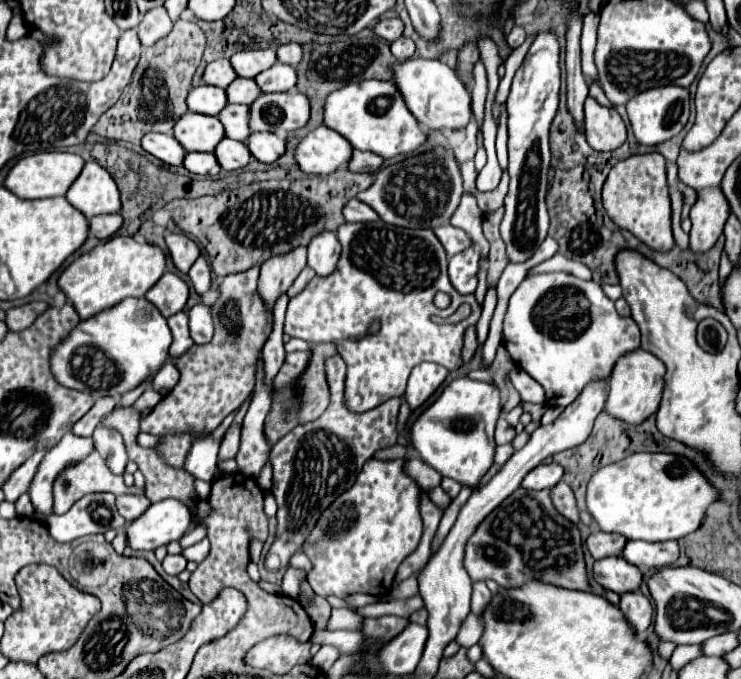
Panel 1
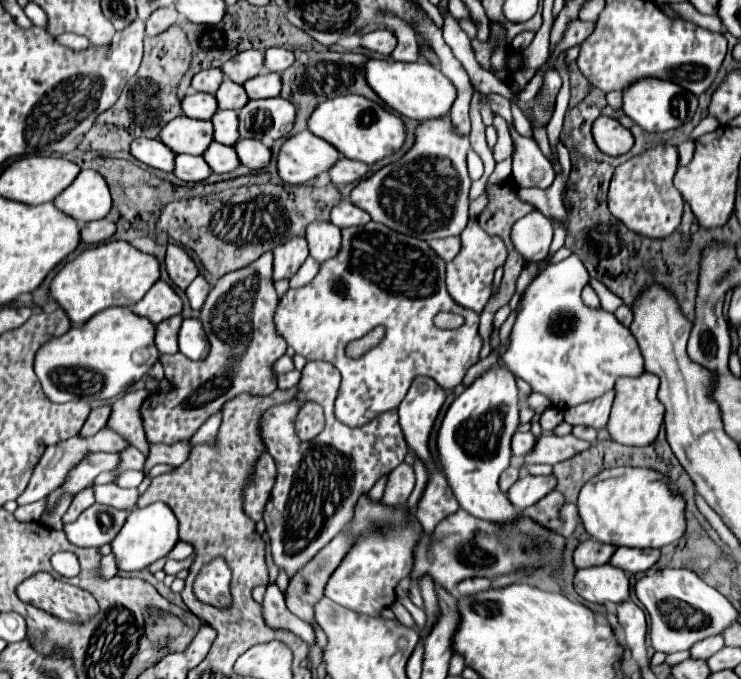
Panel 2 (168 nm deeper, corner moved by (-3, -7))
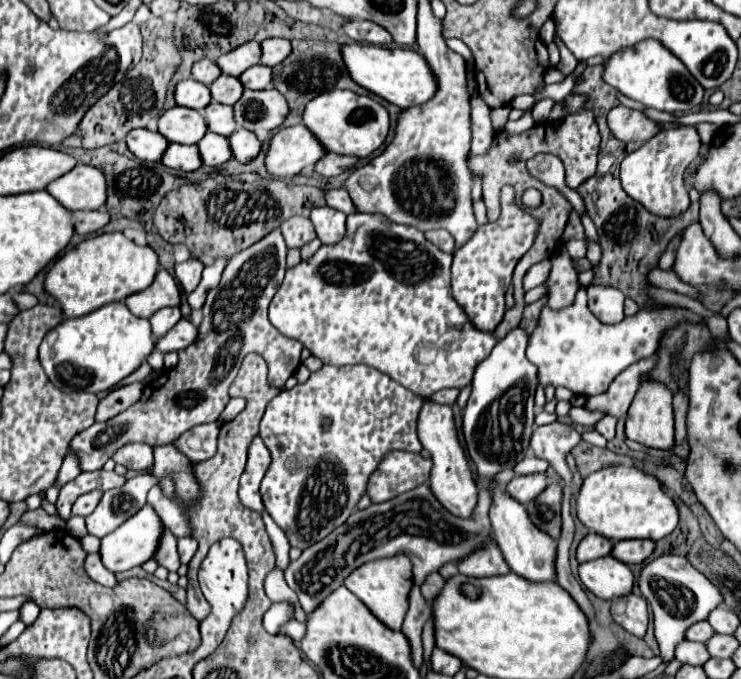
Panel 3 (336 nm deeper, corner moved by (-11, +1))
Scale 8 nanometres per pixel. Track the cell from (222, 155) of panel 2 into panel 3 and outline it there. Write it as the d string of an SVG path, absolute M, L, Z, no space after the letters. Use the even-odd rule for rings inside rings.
M207 132L199 140L197 148L199 148L203 164L207 164L207 166L221 166L223 162L227 162L231 158L231 150L229 150L227 138L219 136L219 134L213 134L213 132Z

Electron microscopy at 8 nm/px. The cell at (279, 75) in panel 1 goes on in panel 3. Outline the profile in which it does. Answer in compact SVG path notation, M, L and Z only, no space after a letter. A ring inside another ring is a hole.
M255 64L251 68L247 68L247 72L243 72L239 76L241 84L245 84L245 88L249 90L263 90L271 86L271 68L263 66L263 64Z

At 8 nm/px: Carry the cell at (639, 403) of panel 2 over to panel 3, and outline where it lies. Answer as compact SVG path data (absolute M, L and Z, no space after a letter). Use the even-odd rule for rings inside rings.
M649 378L643 380L627 412L625 436L655 450L671 450L675 444L671 400L667 388L651 384Z

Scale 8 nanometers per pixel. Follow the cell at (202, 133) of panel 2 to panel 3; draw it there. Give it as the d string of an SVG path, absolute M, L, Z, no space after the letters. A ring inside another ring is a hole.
M173 106L159 118L159 134L175 144L197 144L205 132L207 124L201 112Z

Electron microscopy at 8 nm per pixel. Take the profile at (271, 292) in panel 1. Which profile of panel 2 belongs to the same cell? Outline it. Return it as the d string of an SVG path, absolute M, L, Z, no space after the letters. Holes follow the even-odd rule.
M295 238L279 248L275 248L275 260L273 260L273 282L283 280L283 278L293 278L305 258L309 256L307 250L307 240L305 238Z

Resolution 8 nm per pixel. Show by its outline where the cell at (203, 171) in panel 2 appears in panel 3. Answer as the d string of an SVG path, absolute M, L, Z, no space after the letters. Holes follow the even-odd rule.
M169 144L165 154L161 156L161 164L173 170L185 170L193 172L203 162L199 160L199 150L195 146L183 146L183 144Z

